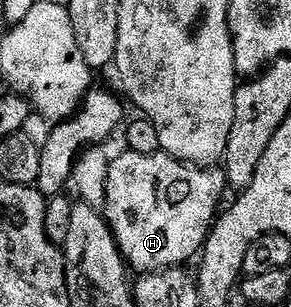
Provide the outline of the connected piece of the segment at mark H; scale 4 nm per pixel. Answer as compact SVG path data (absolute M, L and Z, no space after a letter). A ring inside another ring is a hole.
M127 149L119 158L115 157L111 161L104 217L110 224L110 231L114 234L122 257L133 269L135 266L138 272L153 272L178 268L186 264L182 262L189 258L199 257L220 213L225 190L228 190L225 169L199 168L180 162L169 154L137 154Z

